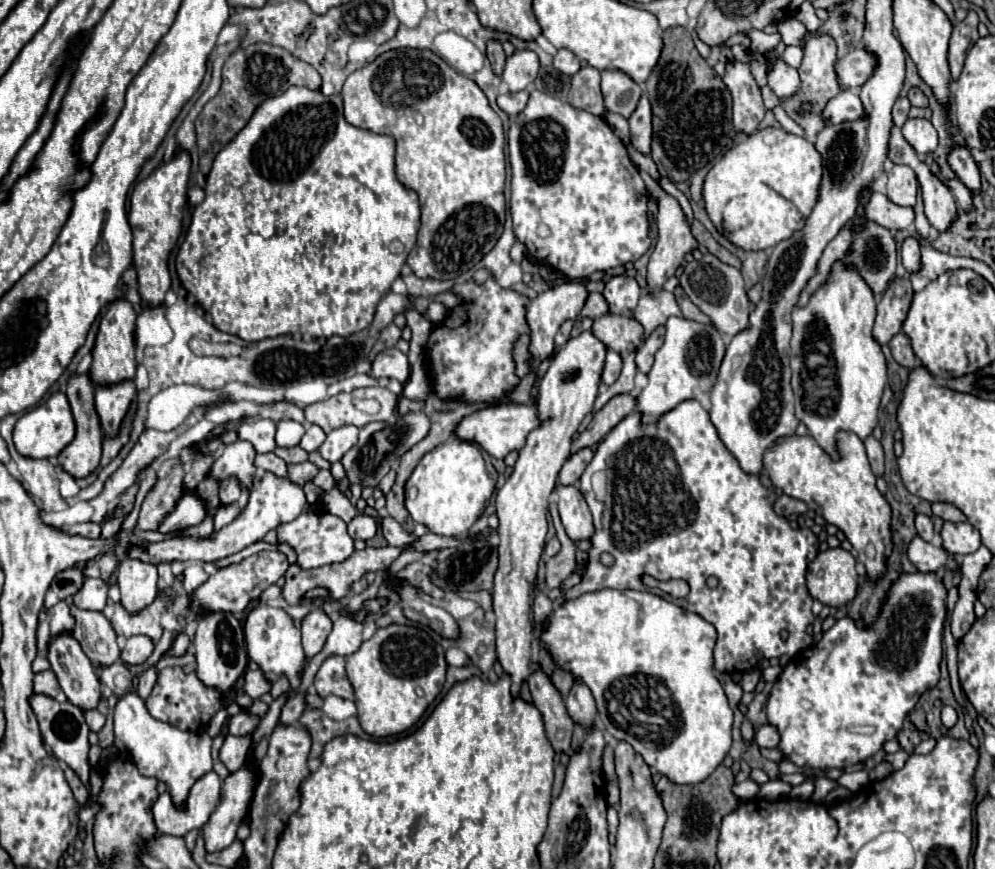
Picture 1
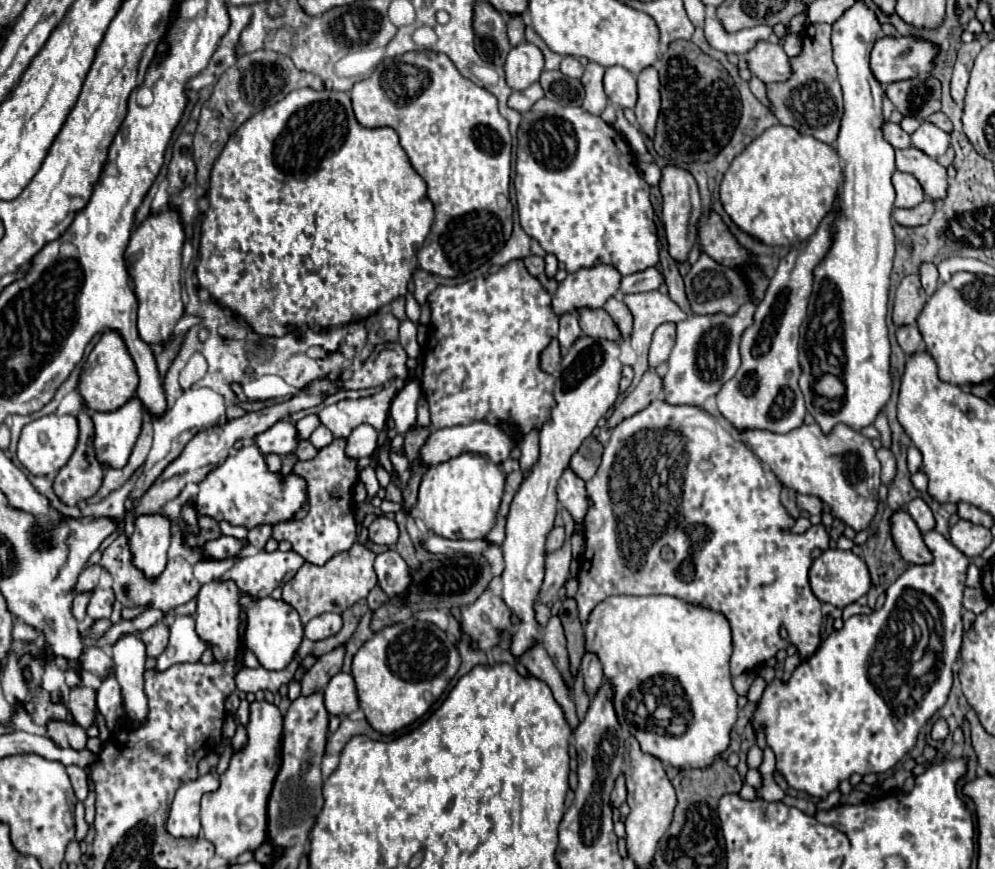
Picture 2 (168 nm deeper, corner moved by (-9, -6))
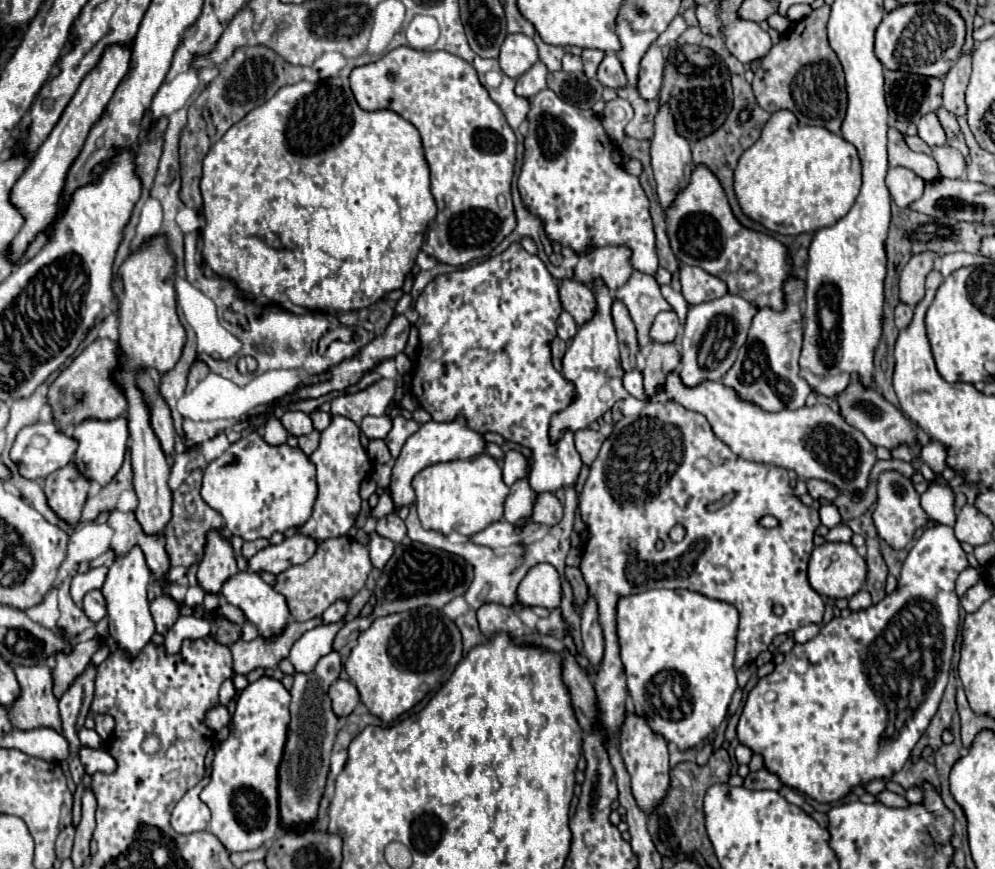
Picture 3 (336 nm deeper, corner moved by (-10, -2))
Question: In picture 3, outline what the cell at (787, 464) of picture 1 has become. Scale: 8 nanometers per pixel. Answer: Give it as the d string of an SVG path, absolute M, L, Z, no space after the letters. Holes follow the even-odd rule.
M676 372L668 374L664 380L664 394L684 408L706 416L716 438L720 438L744 460L782 466L786 470L794 470L804 480L820 478L838 486L840 490L866 490L868 474L876 462L876 448L862 432L846 424L840 412L832 410L830 406L814 404L810 408L802 406L800 410L766 412L754 402L740 398L722 382L700 382L700 386L688 388L680 382Z

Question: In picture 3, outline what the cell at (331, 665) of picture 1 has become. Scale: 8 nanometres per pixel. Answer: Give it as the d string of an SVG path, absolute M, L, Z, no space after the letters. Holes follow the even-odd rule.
M336 680L330 686L330 698L332 698L332 708L334 714L340 716L348 716L352 714L352 710L356 708L356 704L360 702L358 690L350 680Z

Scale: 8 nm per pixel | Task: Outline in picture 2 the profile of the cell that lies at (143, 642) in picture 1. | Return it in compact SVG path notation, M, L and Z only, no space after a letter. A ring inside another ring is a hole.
M157 622L151 628L147 628L145 632L141 632L141 638L143 638L143 644L147 648L147 658L157 658L167 646L169 628L163 622Z

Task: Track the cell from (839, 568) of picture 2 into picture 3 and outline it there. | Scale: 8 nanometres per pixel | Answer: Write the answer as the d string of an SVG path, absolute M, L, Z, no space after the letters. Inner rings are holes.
M824 542L822 546L814 548L812 556L810 556L810 562L808 562L808 580L810 580L810 586L818 592L818 594L824 594L824 596L830 596L830 598L850 598L854 596L864 580L866 580L866 562L864 558L856 552L856 548L848 542Z

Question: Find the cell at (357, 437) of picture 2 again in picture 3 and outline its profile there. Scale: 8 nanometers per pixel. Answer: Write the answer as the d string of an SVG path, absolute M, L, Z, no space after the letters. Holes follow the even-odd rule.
M388 414L384 416L368 416L362 420L360 428L364 430L364 434L374 440L374 438L386 438L386 434L392 428L392 418Z

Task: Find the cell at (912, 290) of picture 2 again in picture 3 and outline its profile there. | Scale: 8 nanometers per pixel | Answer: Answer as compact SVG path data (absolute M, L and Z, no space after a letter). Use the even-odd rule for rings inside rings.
M924 252L924 254L914 254L910 262L904 266L900 274L900 300L914 306L916 302L922 300L924 296L924 278L930 274L934 268L934 260L938 254Z

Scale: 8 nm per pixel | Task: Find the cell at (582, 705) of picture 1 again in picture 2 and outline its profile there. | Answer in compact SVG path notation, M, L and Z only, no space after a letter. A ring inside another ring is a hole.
M585 654L583 656L583 664L581 664L581 672L583 672L583 680L585 680L585 692L589 694L589 698L593 698L599 690L599 686L605 682L603 678L603 670L601 664L597 660L595 654Z

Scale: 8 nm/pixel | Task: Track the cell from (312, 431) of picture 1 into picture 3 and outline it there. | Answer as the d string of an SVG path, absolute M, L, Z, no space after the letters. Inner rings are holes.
M314 410L312 414L310 414L310 418L312 418L312 422L314 422L314 428L316 430L324 430L324 428L328 428L328 424L330 424L330 414L328 412L322 412L322 410Z

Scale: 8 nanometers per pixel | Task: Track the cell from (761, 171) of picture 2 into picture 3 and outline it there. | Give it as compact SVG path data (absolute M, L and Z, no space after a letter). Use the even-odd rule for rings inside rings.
M778 110L760 140L740 156L734 190L742 212L764 228L802 234L832 226L850 210L860 192L860 172L860 158L850 142L822 126L798 126L790 110Z

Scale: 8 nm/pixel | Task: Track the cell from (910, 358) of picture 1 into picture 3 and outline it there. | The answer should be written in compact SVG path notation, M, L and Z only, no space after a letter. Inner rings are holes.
M898 302L898 306L894 308L894 318L896 318L896 326L898 328L906 328L912 320L912 306Z

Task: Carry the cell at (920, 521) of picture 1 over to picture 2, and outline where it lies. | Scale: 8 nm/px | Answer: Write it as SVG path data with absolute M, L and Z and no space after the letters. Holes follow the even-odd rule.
M931 530L923 536L927 548L933 552L935 556L935 562L933 564L927 564L927 566L909 566L889 588L887 588L887 600L883 604L881 610L875 610L873 614L869 616L851 616L841 630L837 632L831 632L831 636L827 640L823 640L823 644L817 648L817 652L807 658L805 662L801 662L789 682L781 682L781 680L773 680L759 704L757 704L757 710L753 712L753 724L755 728L757 726L765 726L767 728L767 744L771 746L771 750L775 752L777 756L777 770L785 776L785 780L789 782L791 788L795 790L803 790L815 798L825 798L829 792L837 790L839 788L839 782L841 780L847 780L851 774L869 774L869 772L885 772L889 768L893 768L917 742L917 734L919 730L925 726L925 722L947 702L947 696L949 696L949 690L951 690L951 684L953 684L953 662L961 650L961 638L963 638L963 626L961 626L961 598L963 598L963 590L965 590L965 572L967 572L967 566L969 566L969 560L963 552L959 552L949 540L945 540L939 532Z

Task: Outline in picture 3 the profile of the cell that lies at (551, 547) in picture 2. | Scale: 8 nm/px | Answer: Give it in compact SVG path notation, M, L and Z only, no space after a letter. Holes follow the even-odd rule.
M536 492L532 502L532 522L554 526L562 520L562 504L552 492Z

